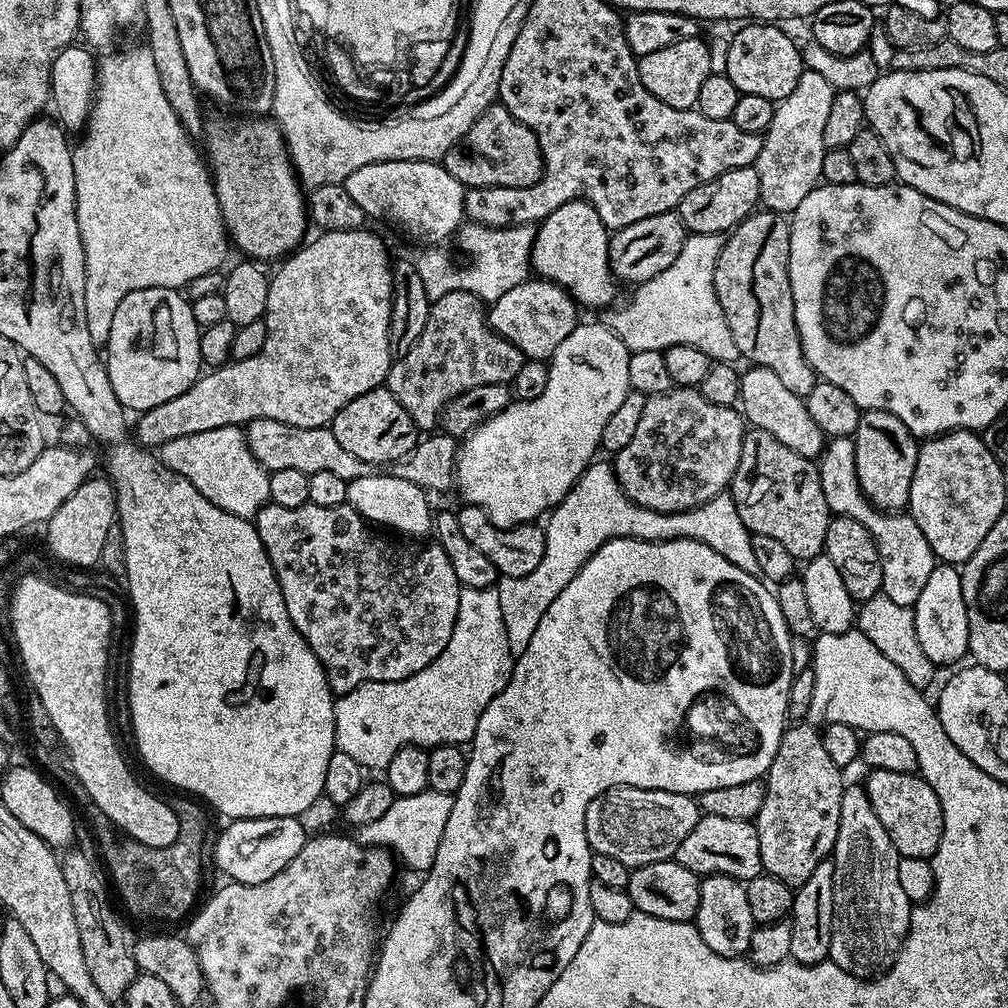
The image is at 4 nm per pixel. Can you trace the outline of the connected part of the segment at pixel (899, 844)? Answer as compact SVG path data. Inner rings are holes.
M871 769L867 773L868 781L863 781L863 788L868 791L870 806L874 806L874 814L886 826L886 834L890 834L890 842L894 842L896 851L901 856L928 860L938 850L938 842L942 838L942 806L938 802L938 794L930 790L924 777L916 772L898 774L898 770Z

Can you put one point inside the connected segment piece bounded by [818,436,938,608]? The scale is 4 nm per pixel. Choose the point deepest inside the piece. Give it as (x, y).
(907, 561)

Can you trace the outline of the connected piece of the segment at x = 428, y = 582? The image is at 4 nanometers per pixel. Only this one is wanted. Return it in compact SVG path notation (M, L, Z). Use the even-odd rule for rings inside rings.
M274 503L263 504L256 512L254 523L258 530L258 538L262 538L262 546L272 563L274 574L278 578L278 586L282 590L282 598L286 602L286 610L290 614L290 622L302 634L302 638L314 650L322 670L326 674L328 684L333 693L343 694L362 686L366 682L394 682L410 678L410 674L418 674L442 650L446 650L446 642L454 634L454 622L458 618L458 598L461 586L458 582L458 574L454 574L454 566L450 566L450 558L446 558L446 550L435 542L424 544L421 548L415 548L415 543L395 544L384 536L379 536L377 529L371 523L360 516L348 503L342 506L314 506L307 503L302 506L278 506Z

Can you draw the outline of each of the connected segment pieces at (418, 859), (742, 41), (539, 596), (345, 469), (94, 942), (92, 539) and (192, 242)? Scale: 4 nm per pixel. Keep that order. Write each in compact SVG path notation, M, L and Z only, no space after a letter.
M428 789L420 794L395 797L389 810L374 822L357 825L352 832L353 839L360 845L368 847L383 847L395 853L405 864L420 872L427 873L432 868L434 856L437 854L438 842L442 840L442 833L446 821L453 810L453 795L442 794L441 791Z
M748 22L740 28L732 36L732 41L728 44L728 53L724 56L723 75L730 78L730 82L734 82L734 86L738 86L738 90L742 94L758 94L761 98L770 98L773 102L778 102L782 98L786 98L786 94L790 94L790 90L794 90L794 86L798 86L798 78L804 73L804 54L801 45L795 44L786 33L783 27L777 26L772 22Z
M593 462L589 464L586 471L578 477L573 488L568 491L566 498L562 498L562 502L552 509L547 520L548 524L543 525L546 550L542 554L542 562L538 562L538 566L534 566L534 570L530 570L530 574L504 578L495 585L498 602L502 602L502 623L506 626L506 642L510 642L510 654L513 658L521 656L526 651L526 646L530 646L530 637L534 635L538 622L542 622L542 614L546 614L550 602L554 602L554 598L558 598L558 594L562 594L562 590L566 590L566 586L570 586L574 574L578 574L578 570L582 570L584 563L603 544L611 540L693 540L694 542L702 542L706 546L710 546L710 550L722 554L722 558L734 562L734 566L738 566L738 570L746 570L746 574L751 576L760 576L758 561L754 558L754 550L752 549L753 533L748 531L742 518L738 518L738 506L734 506L731 495L721 494L710 498L710 502L706 502L694 510L655 512L649 508L638 506L626 495L616 477L616 469L611 463Z
M258 418L244 428L244 437L250 454L268 473L274 470L302 470L309 476L318 470L326 470L338 474L338 478L350 481L374 472L373 465L354 458L350 450L345 450L338 443L338 438L334 438L331 427L328 426L303 428L286 426L286 422L274 422L274 418Z
M71 852L67 853L68 857L63 857L61 870L70 890L71 905L74 906L87 969L90 970L91 980L106 998L113 1002L123 1001L124 995L130 990L130 984L138 975L136 960L130 951L130 940L128 944L128 932L124 929L119 914L112 909L112 900L108 897L109 885L105 877L96 873L96 868L86 853Z
M90 478L46 521L48 528L48 548L57 556L59 563L77 570L88 570L99 565L102 546L106 534L116 520L116 491L112 481L107 478Z
M147 46L132 48L129 52L107 53L105 60L99 61L96 69L96 95L92 102L92 111L88 113L88 123L79 137L80 145L72 148L72 161L74 162L74 186L76 187L76 217L78 218L78 230L84 247L84 269L86 270L86 326L90 330L90 342L97 346L107 345L110 338L110 322L114 322L114 310L118 310L122 298L126 294L134 294L134 290L146 290L147 288L174 288L183 289L194 278L202 274L220 272L225 267L224 259L230 252L228 233L224 231L224 219L218 206L216 197L216 185L212 183L209 169L205 161L196 153L193 137L179 121L178 115L170 106L166 93L162 90L161 79L158 76L157 67L154 66L153 55Z

